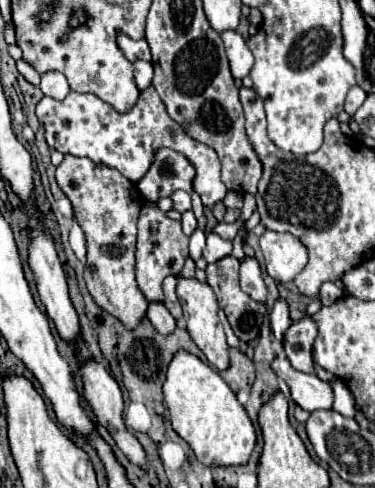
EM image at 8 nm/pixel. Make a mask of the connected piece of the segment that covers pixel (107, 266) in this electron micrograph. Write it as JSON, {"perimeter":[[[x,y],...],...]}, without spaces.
{"perimeter":[[[67,154],[63,158],[63,162],[57,166],[55,176],[57,176],[59,188],[71,200],[75,218],[87,238],[85,282],[87,282],[89,294],[93,296],[93,300],[99,308],[103,308],[105,312],[109,312],[111,316],[121,320],[121,324],[127,326],[129,330],[133,330],[147,316],[147,304],[149,304],[135,282],[135,234],[137,234],[137,218],[139,218],[139,212],[143,206],[143,198],[139,198],[135,184],[131,180],[123,178],[123,174],[119,174],[115,168],[99,166],[99,164],[91,162],[89,158],[79,158],[79,156]]]}

